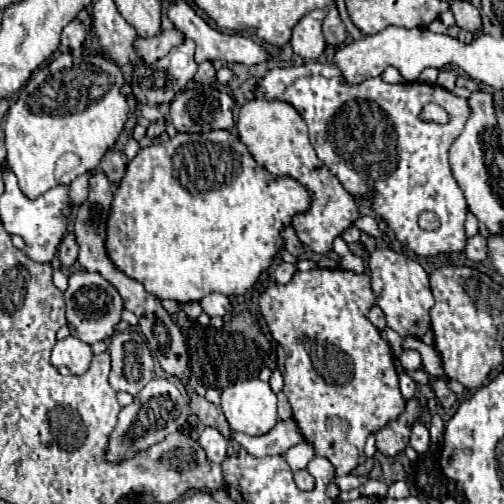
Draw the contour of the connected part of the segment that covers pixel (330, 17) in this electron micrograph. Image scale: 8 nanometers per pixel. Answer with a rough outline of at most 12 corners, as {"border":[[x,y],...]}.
{"border":[[335,3],[329,7],[323,33],[329,47],[337,47],[347,35]]}

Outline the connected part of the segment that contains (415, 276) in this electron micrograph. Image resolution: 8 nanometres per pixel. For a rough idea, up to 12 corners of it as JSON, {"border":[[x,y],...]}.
{"border":[[375,249],[371,289],[387,327],[423,337],[435,305],[425,269]]}

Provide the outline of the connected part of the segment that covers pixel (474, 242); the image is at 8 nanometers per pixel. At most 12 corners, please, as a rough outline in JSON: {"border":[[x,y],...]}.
{"border":[[481,235],[467,241],[465,255],[471,261],[487,257],[487,241]]}

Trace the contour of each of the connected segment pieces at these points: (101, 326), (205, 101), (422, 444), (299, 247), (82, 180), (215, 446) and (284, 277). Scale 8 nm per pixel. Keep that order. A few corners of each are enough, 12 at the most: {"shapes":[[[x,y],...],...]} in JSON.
{"shapes":[[[99,273],[63,293],[71,335],[93,345],[115,333],[123,299]],[[185,89],[171,101],[179,133],[233,129],[233,99]],[[417,423],[409,445],[417,453],[429,449],[429,429]],[[285,227],[285,249],[299,257],[305,253],[303,243],[293,227]],[[91,173],[79,175],[71,183],[71,201],[83,203],[89,193]],[[205,427],[199,443],[207,457],[221,463],[227,439],[215,427]],[[281,263],[275,269],[275,281],[287,283],[295,273],[293,263]]]}

